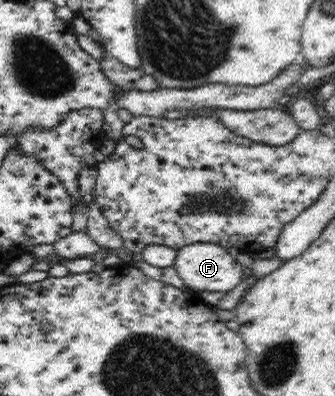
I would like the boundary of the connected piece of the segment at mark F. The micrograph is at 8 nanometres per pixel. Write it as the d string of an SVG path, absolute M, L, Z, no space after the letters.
M191 243L180 248L175 248L177 255L173 267L182 279L186 289L195 293L201 291L221 291L225 294L237 287L243 277L243 266L227 252L227 248L216 243Z

